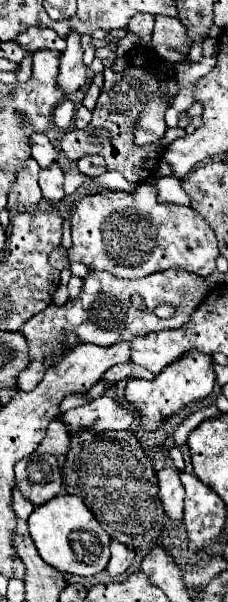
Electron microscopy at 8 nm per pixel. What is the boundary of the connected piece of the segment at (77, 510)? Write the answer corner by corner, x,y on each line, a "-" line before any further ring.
57,495
53,501
35,507
29,515
29,533
37,545
37,553
57,571
93,577
107,567
111,539
77,495

